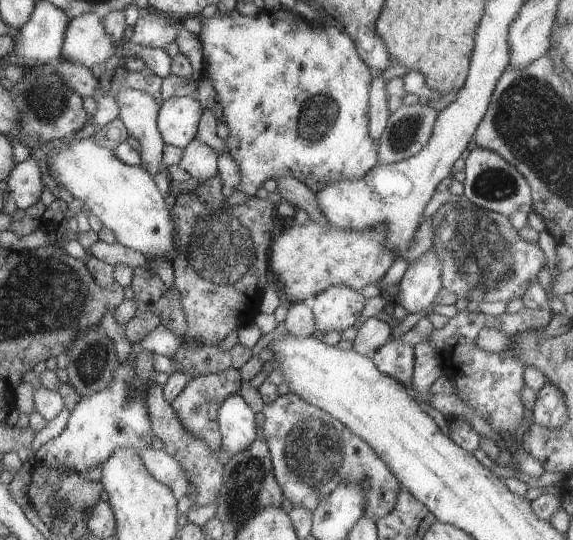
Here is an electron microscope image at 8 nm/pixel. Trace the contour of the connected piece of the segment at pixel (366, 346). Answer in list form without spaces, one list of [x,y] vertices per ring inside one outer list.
[[[371,317],[357,328],[353,350],[360,355],[369,356],[370,351],[378,351],[392,335],[390,324],[380,318]]]

